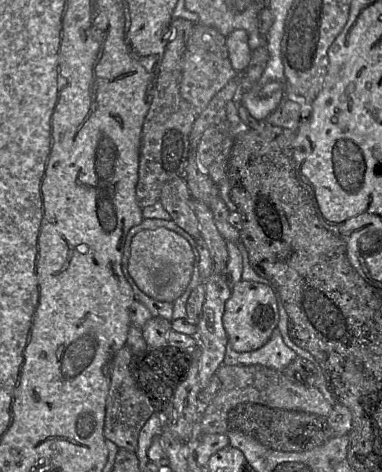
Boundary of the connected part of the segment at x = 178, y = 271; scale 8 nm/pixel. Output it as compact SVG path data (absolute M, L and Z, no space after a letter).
M166 228L139 232L129 244L126 269L135 285L147 296L174 302L189 285L194 267L194 253L190 243L181 235Z

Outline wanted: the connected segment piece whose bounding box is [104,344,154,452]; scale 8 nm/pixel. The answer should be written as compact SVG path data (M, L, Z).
M126 344L116 353L112 362L110 386L106 399L104 436L118 448L136 452L142 427L153 415L148 397L132 378L132 352Z

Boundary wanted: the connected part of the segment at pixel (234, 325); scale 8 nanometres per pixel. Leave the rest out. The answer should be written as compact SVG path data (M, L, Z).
M248 280L232 285L223 313L223 327L233 350L246 353L259 349L269 340L278 321L277 292L274 287Z

